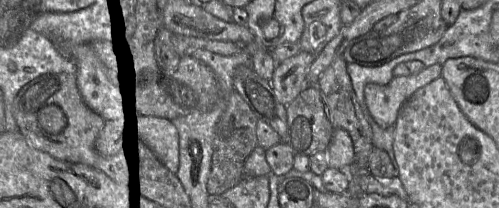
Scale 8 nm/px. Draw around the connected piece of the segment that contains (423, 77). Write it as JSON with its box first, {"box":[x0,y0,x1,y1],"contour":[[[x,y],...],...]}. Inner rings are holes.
{"box":[364,64,442,127],"contour":[[[434,64],[417,74],[396,76],[388,84],[370,83],[364,88],[366,108],[381,127],[394,125],[403,103],[418,89],[441,76],[442,66]]]}

